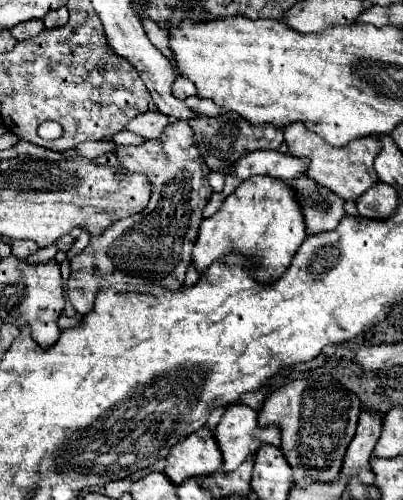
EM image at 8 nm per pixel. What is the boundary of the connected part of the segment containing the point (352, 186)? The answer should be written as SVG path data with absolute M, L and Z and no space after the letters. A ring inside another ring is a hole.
M294 123L284 127L284 141L288 145L288 153L292 157L306 157L310 159L310 165L306 169L306 177L312 179L314 183L334 191L342 199L352 199L356 201L370 185L378 181L378 175L374 173L374 153L378 151L378 141L376 137L360 137L350 141L344 147L334 147L322 141L314 131L308 131L304 123Z

